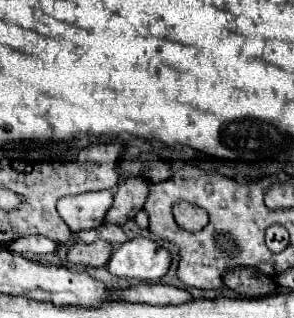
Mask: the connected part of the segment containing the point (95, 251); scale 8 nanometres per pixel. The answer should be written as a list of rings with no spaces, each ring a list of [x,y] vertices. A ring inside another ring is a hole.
[[[77,240],[67,252],[67,260],[75,266],[107,266],[113,252],[113,244],[107,240],[97,240],[93,244],[85,244]]]

